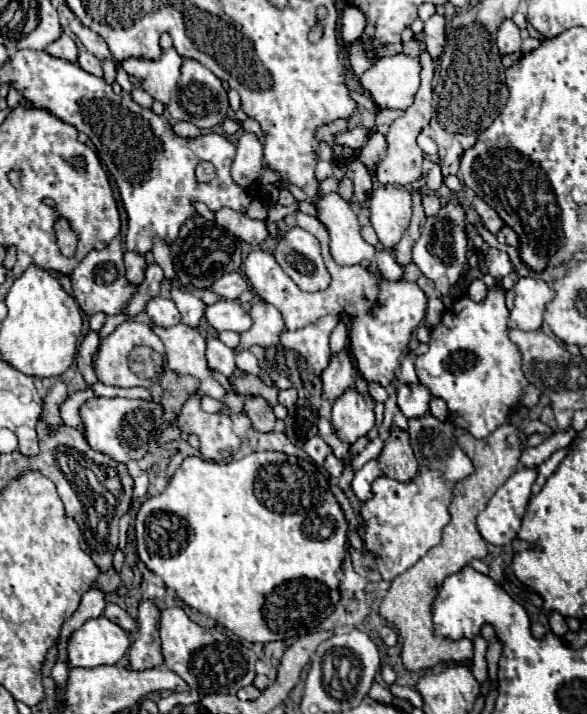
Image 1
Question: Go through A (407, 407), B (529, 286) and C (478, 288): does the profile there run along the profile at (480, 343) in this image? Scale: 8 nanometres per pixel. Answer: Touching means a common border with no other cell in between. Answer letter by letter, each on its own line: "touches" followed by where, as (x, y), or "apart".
A: touches (427, 388)
B: touches (507, 308)
C: touches (475, 300)

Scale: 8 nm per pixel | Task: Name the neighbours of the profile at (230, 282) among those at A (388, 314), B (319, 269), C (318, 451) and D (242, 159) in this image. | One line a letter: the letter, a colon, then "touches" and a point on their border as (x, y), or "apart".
A: touches (246, 278)
B: apart
C: apart
D: apart

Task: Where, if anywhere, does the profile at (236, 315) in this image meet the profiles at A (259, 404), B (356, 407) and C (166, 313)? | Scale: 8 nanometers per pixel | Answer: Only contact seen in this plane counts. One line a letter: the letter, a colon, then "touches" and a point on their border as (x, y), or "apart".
A: apart
B: apart
C: apart

